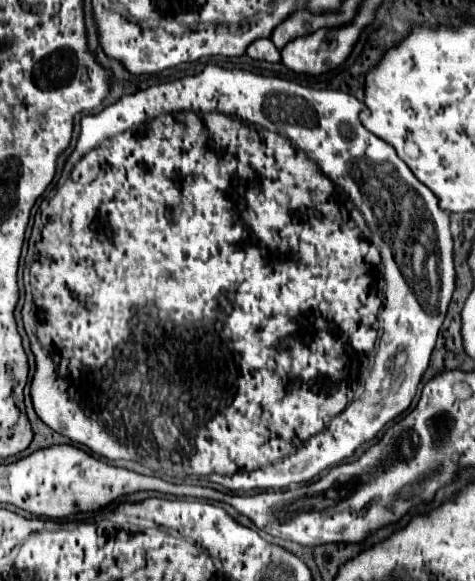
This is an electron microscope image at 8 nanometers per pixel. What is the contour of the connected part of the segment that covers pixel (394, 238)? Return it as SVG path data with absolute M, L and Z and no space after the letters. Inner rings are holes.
M211 63L206 65L201 74L125 95L121 100L101 110L99 114L85 116L81 120L81 134L77 146L67 158L57 190L47 200L47 208L41 208L41 238L37 242L35 262L31 264L33 302L39 310L37 336L35 320L25 316L23 322L37 364L37 372L31 382L31 400L37 416L55 432L91 448L93 452L109 460L135 460L151 468L153 472L169 474L175 478L219 474L221 480L229 482L229 490L249 492L283 490L293 484L309 482L329 466L335 466L351 458L361 444L377 438L385 424L403 414L413 402L417 386L429 366L439 328L445 320L447 306L455 290L453 240L449 230L449 214L439 208L437 196L413 176L409 166L397 156L391 144L377 138L361 124L361 112L365 112L365 104L345 92L313 90L291 80L257 76L242 68L227 69ZM277 190L281 190L281 194L287 194L287 200L279 202L275 196L279 194ZM379 321L383 336L379 340L375 366L365 382L363 394L357 400L353 400L355 386L363 378L363 370L369 364L369 354L375 348ZM61 378L69 378L69 388L61 384Z

